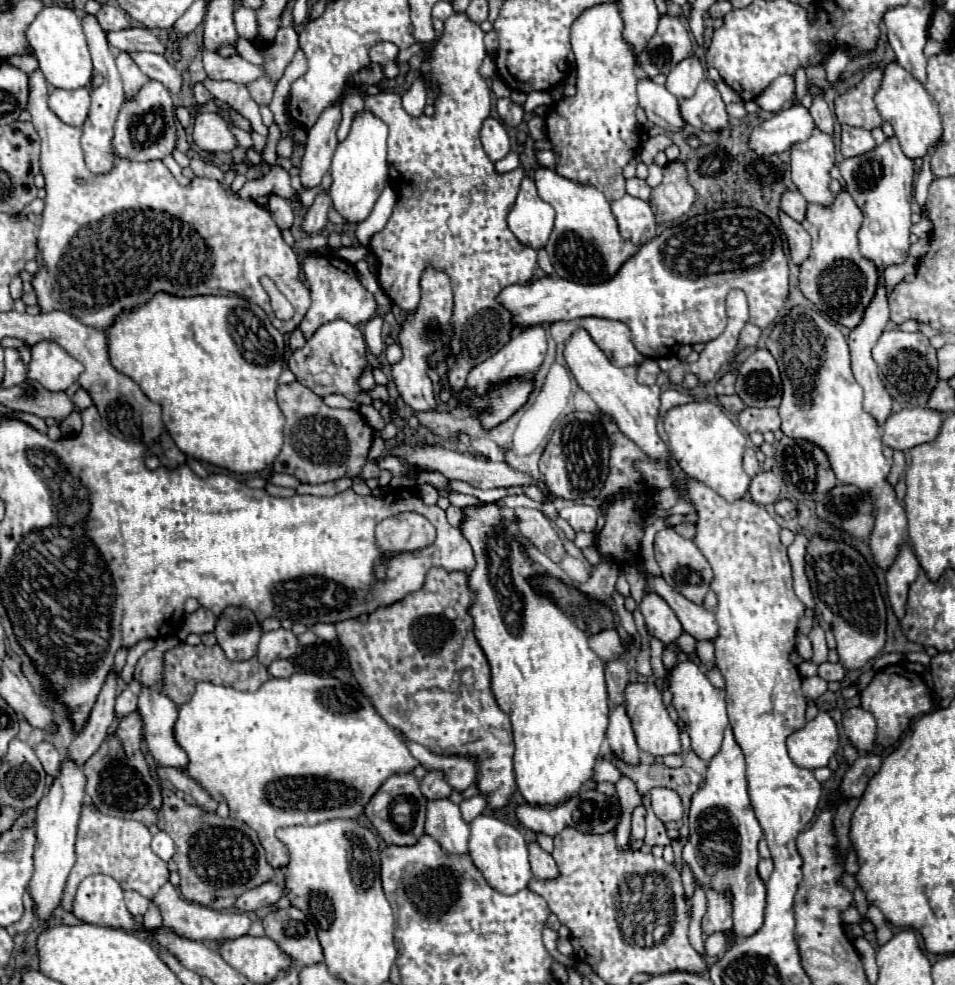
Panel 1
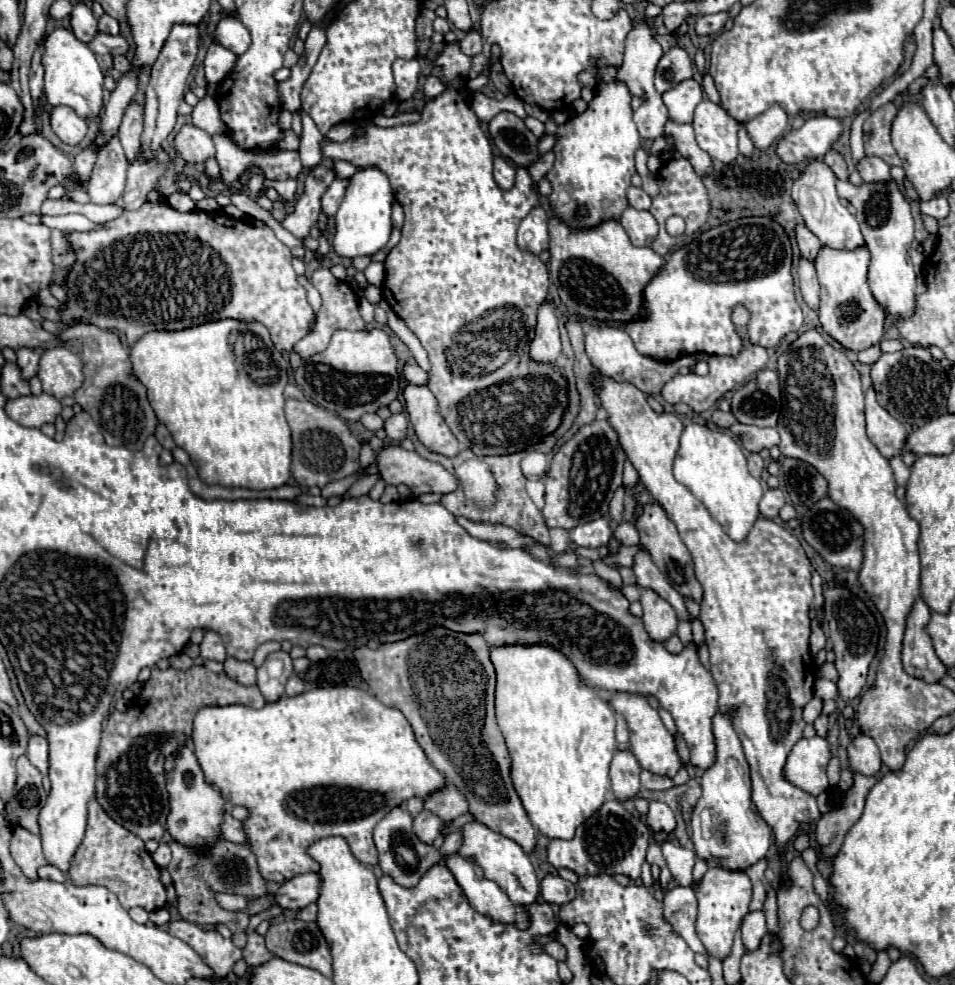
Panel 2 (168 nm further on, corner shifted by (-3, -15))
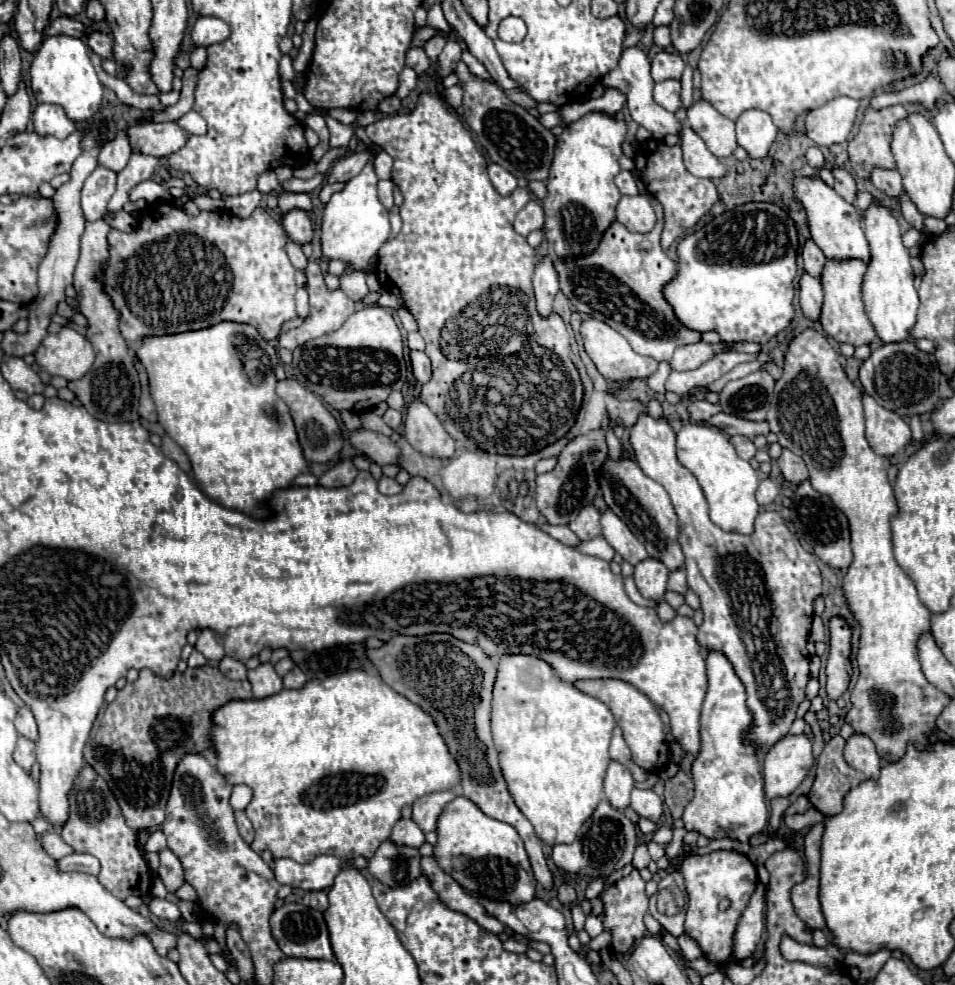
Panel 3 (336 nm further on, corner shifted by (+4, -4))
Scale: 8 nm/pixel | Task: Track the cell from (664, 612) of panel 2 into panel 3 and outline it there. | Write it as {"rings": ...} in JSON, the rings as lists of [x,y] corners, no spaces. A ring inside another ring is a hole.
{"rings":[[[650,557],[650,559],[642,561],[642,563],[638,563],[634,567],[632,577],[634,577],[636,587],[642,593],[642,597],[654,599],[656,603],[660,603],[664,599],[666,583],[668,583],[668,571],[660,561]]]}

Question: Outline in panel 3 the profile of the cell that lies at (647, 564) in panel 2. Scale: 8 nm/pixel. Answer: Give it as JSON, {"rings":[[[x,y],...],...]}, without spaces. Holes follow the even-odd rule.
{"rings":[[[612,511],[602,513],[600,525],[602,525],[602,535],[606,537],[606,541],[616,549],[616,553],[624,557],[624,561],[628,561],[630,565],[638,565],[640,561],[648,559],[644,545],[632,535],[626,523],[620,521]]]}

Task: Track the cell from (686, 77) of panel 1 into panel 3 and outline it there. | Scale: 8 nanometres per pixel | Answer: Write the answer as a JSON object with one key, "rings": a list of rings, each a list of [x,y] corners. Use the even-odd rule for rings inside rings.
{"rings":[[[666,79],[654,85],[654,101],[658,105],[662,105],[666,111],[676,113],[678,109],[682,109],[682,101],[680,101],[680,81],[678,79]]]}

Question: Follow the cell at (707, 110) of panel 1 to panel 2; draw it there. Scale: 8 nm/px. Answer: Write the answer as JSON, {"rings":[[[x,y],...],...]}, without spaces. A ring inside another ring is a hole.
{"rings":[[[703,100],[695,108],[693,120],[697,144],[715,160],[729,164],[737,158],[737,132],[739,124],[727,116],[727,112],[713,104],[711,100]]]}

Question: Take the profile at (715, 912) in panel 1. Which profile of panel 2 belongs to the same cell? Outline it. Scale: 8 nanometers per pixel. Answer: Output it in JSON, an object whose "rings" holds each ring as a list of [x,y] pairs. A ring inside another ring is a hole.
{"rings":[[[713,866],[705,872],[701,882],[693,882],[693,890],[699,900],[697,936],[711,956],[723,960],[731,952],[733,936],[735,936],[735,930],[739,928],[741,918],[749,912],[751,880],[743,870],[723,870]]]}

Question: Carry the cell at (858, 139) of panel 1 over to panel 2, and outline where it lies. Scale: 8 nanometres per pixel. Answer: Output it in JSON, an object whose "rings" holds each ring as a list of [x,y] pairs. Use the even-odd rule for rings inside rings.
{"rings":[[[863,158],[859,164],[863,182],[891,182],[889,166],[879,158]]]}

